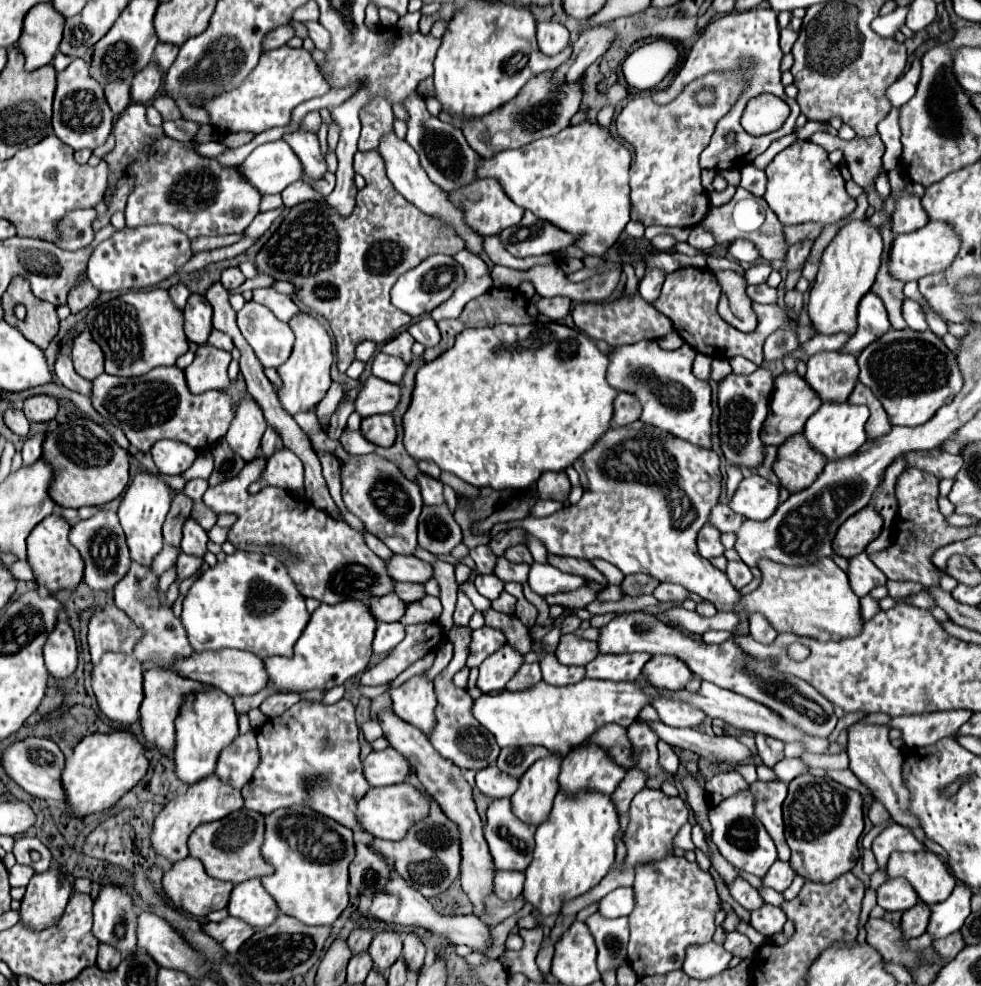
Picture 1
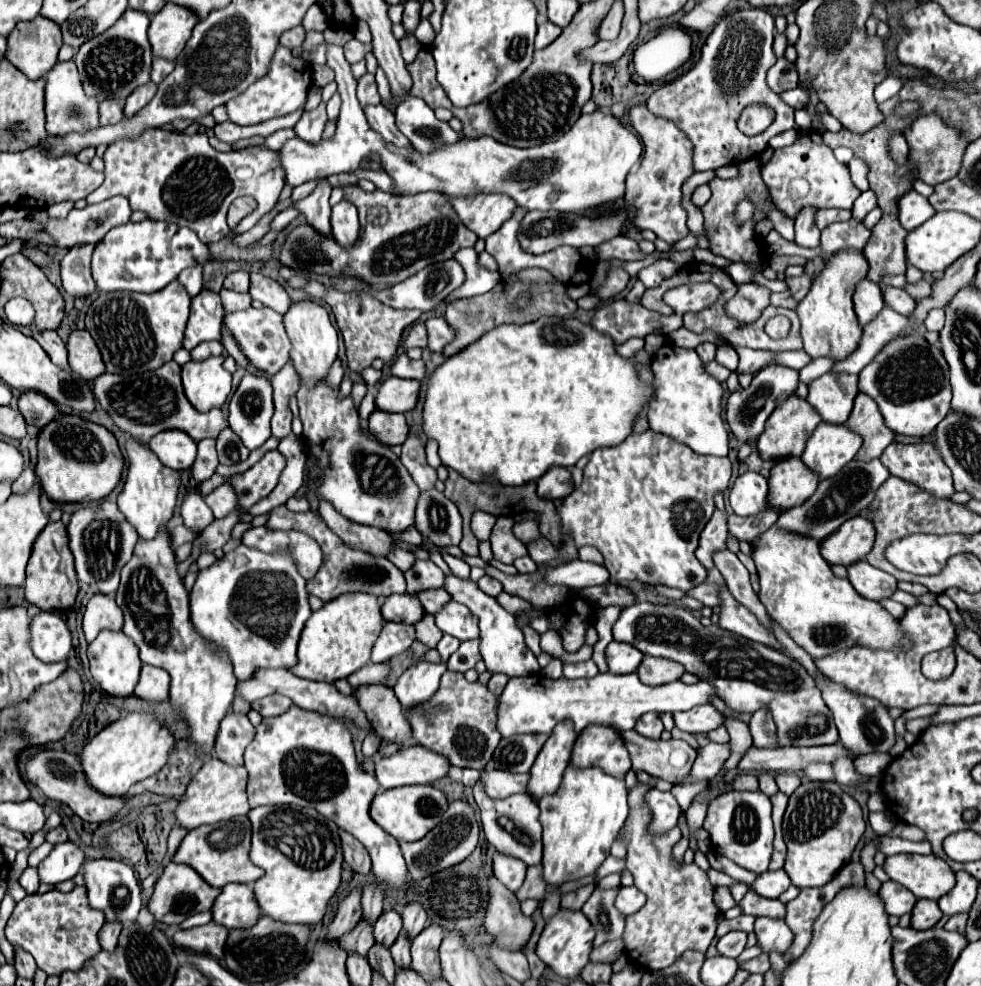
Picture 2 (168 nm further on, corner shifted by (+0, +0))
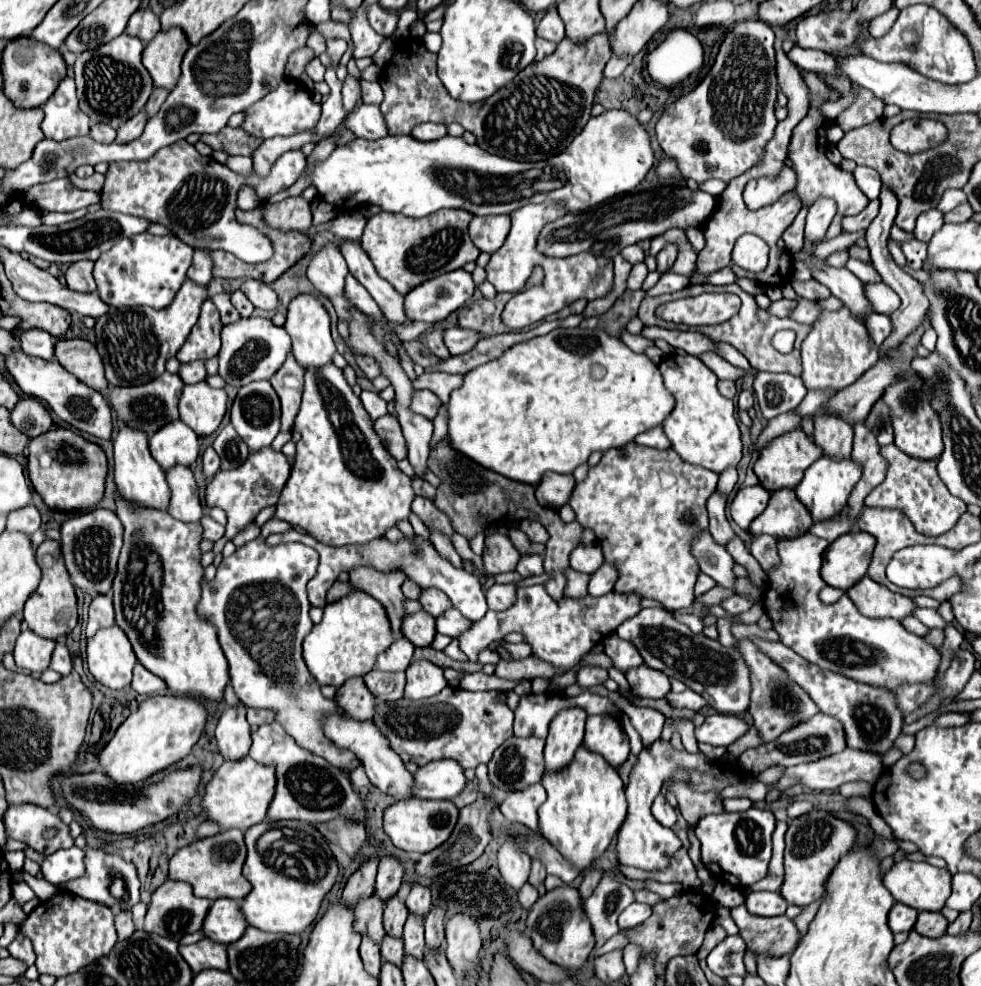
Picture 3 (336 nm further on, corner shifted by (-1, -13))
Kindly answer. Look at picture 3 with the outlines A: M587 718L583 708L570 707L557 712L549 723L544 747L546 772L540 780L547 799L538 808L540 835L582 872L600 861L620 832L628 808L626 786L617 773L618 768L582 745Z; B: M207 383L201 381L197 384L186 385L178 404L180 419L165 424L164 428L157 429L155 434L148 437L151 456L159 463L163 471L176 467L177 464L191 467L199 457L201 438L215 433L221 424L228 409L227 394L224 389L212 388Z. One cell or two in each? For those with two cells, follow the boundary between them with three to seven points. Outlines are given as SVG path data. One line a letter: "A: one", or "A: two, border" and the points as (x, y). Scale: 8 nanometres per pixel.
A: two, border (582, 745), (575, 751), (572, 756), (573, 758), (566, 766), (559, 770), (546, 771)
B: two, border (179, 419), (190, 429), (200, 438)

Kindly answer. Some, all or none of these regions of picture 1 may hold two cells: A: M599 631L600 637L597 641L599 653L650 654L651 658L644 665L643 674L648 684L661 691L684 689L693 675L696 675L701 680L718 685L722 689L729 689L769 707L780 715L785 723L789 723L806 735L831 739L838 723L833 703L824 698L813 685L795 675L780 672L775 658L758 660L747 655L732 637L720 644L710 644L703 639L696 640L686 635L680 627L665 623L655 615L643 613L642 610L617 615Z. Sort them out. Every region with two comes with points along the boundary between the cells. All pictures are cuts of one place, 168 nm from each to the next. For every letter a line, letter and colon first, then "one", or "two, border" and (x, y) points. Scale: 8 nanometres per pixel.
A: two, border (651, 656), (657, 653), (676, 656), (693, 674)

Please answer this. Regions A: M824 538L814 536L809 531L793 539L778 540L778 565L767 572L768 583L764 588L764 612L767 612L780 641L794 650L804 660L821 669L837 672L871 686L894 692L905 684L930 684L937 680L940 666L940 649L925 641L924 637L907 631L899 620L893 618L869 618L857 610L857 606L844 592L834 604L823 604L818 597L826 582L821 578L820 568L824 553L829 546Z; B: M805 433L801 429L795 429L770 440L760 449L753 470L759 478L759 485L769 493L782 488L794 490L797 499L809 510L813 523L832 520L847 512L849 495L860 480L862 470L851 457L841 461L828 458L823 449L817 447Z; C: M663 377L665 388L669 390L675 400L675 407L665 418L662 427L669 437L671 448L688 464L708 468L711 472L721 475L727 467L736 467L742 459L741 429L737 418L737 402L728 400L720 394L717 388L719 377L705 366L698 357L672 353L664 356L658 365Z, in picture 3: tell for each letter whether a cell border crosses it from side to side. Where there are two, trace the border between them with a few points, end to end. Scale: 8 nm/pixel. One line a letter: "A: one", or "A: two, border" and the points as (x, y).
A: one
B: two, border (824, 455), (817, 459), (803, 473), (794, 490)
C: one

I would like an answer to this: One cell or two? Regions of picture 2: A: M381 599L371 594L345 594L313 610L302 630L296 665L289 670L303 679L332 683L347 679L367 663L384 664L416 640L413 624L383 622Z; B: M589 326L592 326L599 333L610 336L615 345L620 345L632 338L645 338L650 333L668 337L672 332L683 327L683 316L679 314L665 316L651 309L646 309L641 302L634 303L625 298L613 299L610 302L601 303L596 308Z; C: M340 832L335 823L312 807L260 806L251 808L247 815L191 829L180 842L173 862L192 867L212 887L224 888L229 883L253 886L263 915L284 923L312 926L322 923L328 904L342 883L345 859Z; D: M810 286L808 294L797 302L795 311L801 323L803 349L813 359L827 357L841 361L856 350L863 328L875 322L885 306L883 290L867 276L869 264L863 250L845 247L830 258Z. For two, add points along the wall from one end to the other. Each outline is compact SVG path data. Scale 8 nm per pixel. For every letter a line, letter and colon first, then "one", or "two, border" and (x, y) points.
A: two, border (384, 622), (373, 643), (370, 652), (371, 661)
B: one
C: two, border (247, 815), (251, 823), (249, 858), (264, 871), (253, 885)
D: two, border (866, 278), (855, 287), (852, 295), (853, 313), (862, 328)

